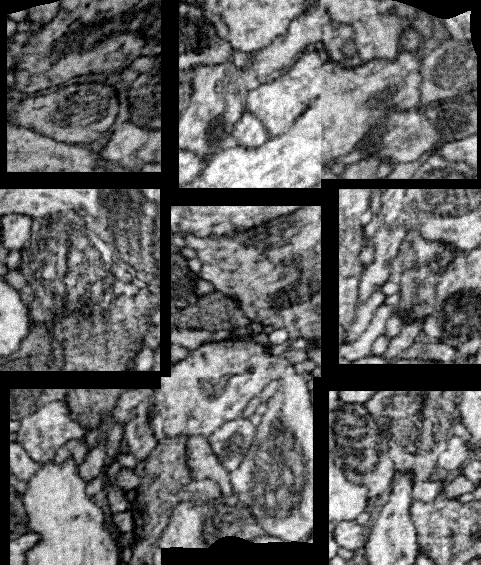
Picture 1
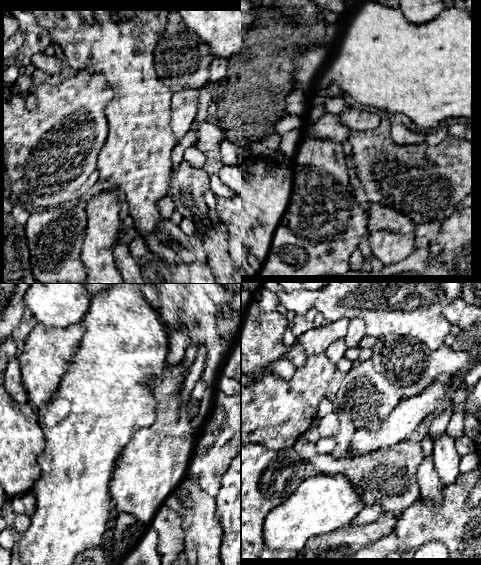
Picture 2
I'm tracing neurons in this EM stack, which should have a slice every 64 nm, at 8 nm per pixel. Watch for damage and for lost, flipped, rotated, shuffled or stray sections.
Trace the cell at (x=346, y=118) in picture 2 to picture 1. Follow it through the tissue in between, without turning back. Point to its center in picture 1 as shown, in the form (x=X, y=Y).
(x=126, y=480)

